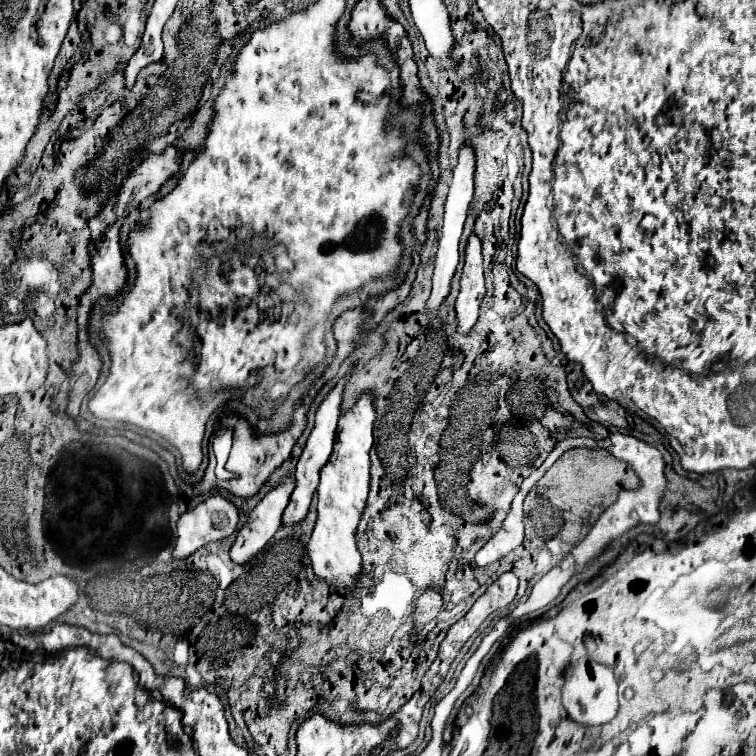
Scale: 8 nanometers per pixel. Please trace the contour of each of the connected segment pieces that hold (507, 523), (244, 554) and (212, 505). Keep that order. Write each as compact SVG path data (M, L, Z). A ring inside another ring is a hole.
M540 466L534 474L530 474L530 476L522 482L520 492L514 496L512 508L510 508L506 520L502 522L500 530L498 530L498 532L480 548L480 552L476 554L476 560L474 560L476 566L484 568L484 566L496 562L496 560L498 560L498 554L508 554L508 552L512 552L514 548L520 546L520 542L524 540L524 524L522 524L522 516L524 516L524 514L522 514L522 502L524 502L526 494L534 488L534 484L536 484L548 470L550 470L550 468Z
M288 478L282 486L274 488L248 516L248 522L236 534L236 540L230 548L230 560L238 566L248 564L266 542L278 532L282 512L288 504L288 498L294 490L294 478Z
M214 494L210 498L206 498L204 502L200 502L198 506L194 506L192 510L184 512L176 524L176 538L174 538L174 548L172 548L172 558L170 560L184 560L188 556L192 556L196 550L200 550L202 546L228 538L238 522L238 512L232 506L232 502L228 502L226 498Z

